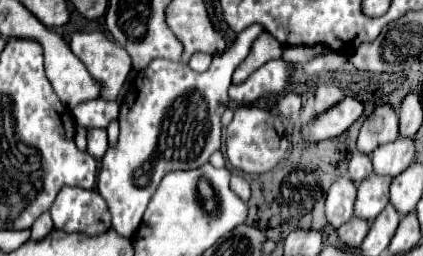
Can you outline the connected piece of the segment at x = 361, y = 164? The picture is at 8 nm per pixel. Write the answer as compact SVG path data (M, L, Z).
M355 153L353 157L351 157L351 161L349 161L349 179L353 181L353 183L361 183L367 175L371 175L373 173L373 167L371 167L371 159L367 157L367 155L363 155L363 153Z

